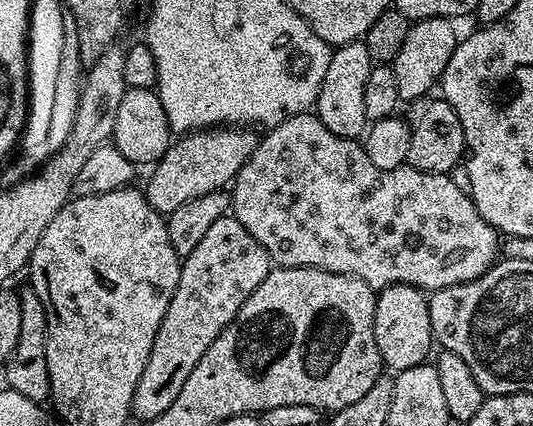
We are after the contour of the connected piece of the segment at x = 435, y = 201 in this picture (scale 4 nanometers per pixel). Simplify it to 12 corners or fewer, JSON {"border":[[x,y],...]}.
{"border":[[313,111],[232,214],[275,265],[429,294],[500,234],[453,175],[382,172]]}

